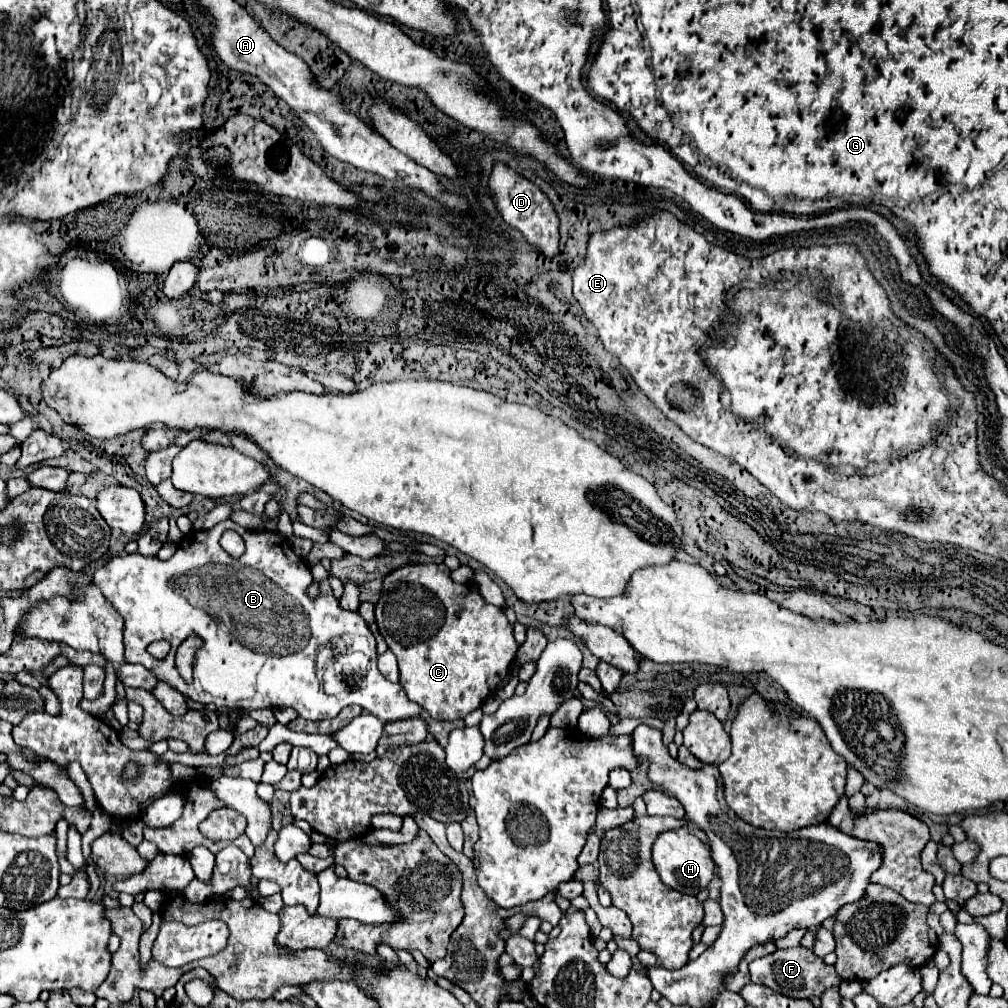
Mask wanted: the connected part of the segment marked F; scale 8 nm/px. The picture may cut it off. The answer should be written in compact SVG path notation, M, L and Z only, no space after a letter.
M776 949L774 953L756 959L750 963L750 977L754 983L766 985L776 993L782 993L792 999L808 999L810 995L820 997L824 989L840 985L840 977L832 965L826 965L820 957L816 957L810 949Z

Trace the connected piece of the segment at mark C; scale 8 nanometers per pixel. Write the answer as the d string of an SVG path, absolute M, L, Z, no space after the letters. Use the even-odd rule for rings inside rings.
M444 563L404 565L388 573L380 601L376 603L376 625L386 639L388 649L398 657L400 685L406 695L438 721L464 719L470 711L478 709L490 695L494 695L518 651L504 609L486 603L474 583L454 583L450 579L450 569Z

